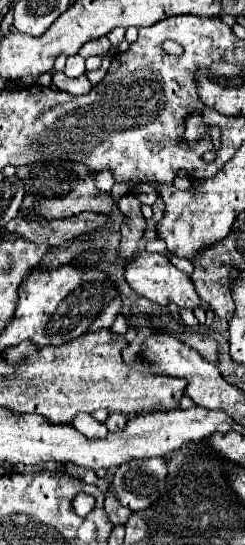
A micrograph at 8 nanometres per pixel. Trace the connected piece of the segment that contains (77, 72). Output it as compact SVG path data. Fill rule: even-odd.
M80 54L76 56L70 56L68 62L66 62L66 68L64 68L64 74L68 78L78 78L84 74L84 58Z

